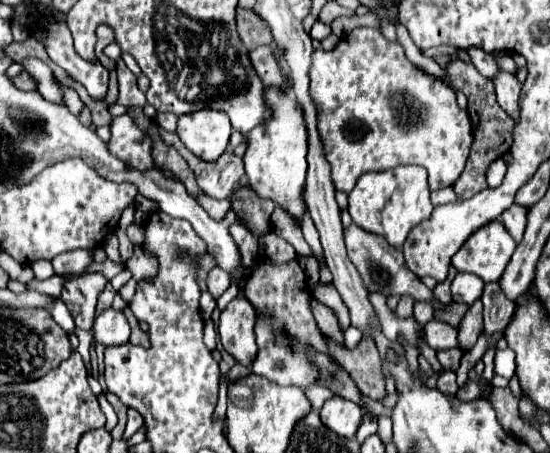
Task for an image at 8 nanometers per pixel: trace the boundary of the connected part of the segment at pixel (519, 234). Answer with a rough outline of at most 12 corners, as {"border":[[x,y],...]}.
{"border":[[514,203],[501,219],[514,241],[523,239],[528,209]]}

